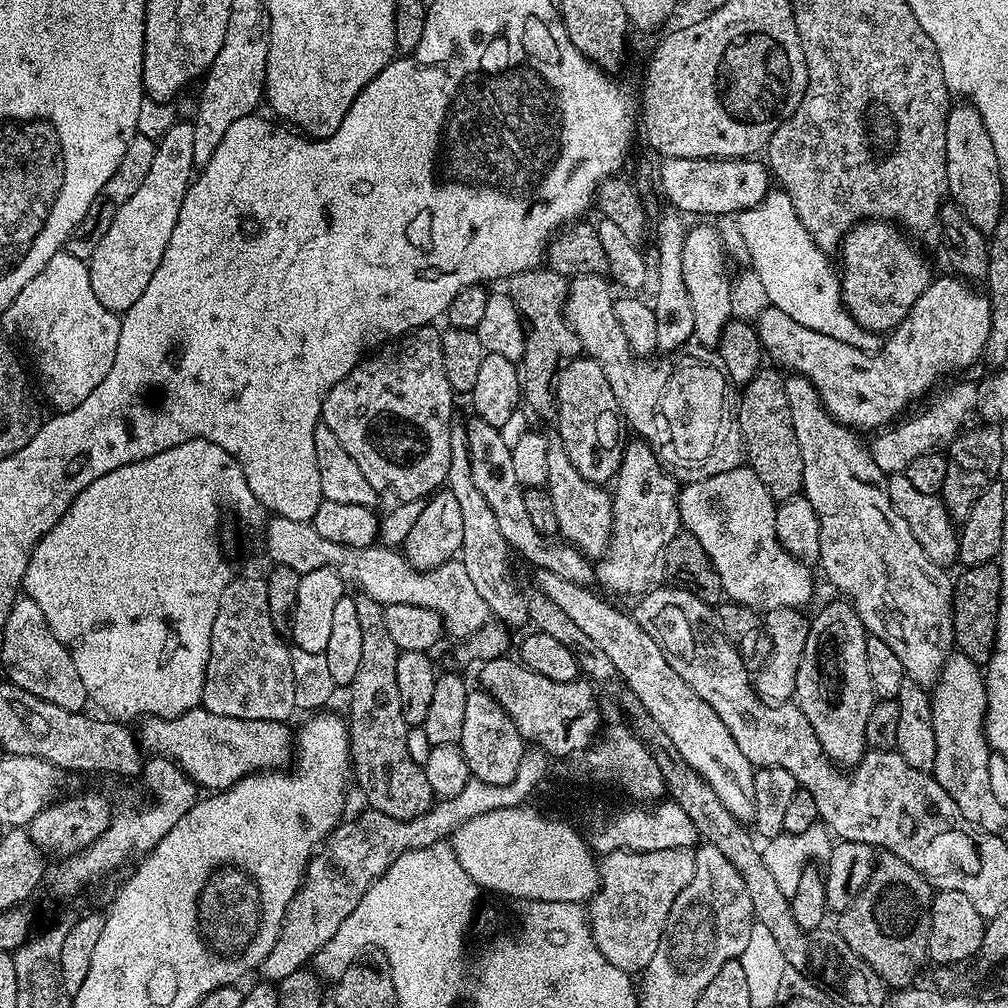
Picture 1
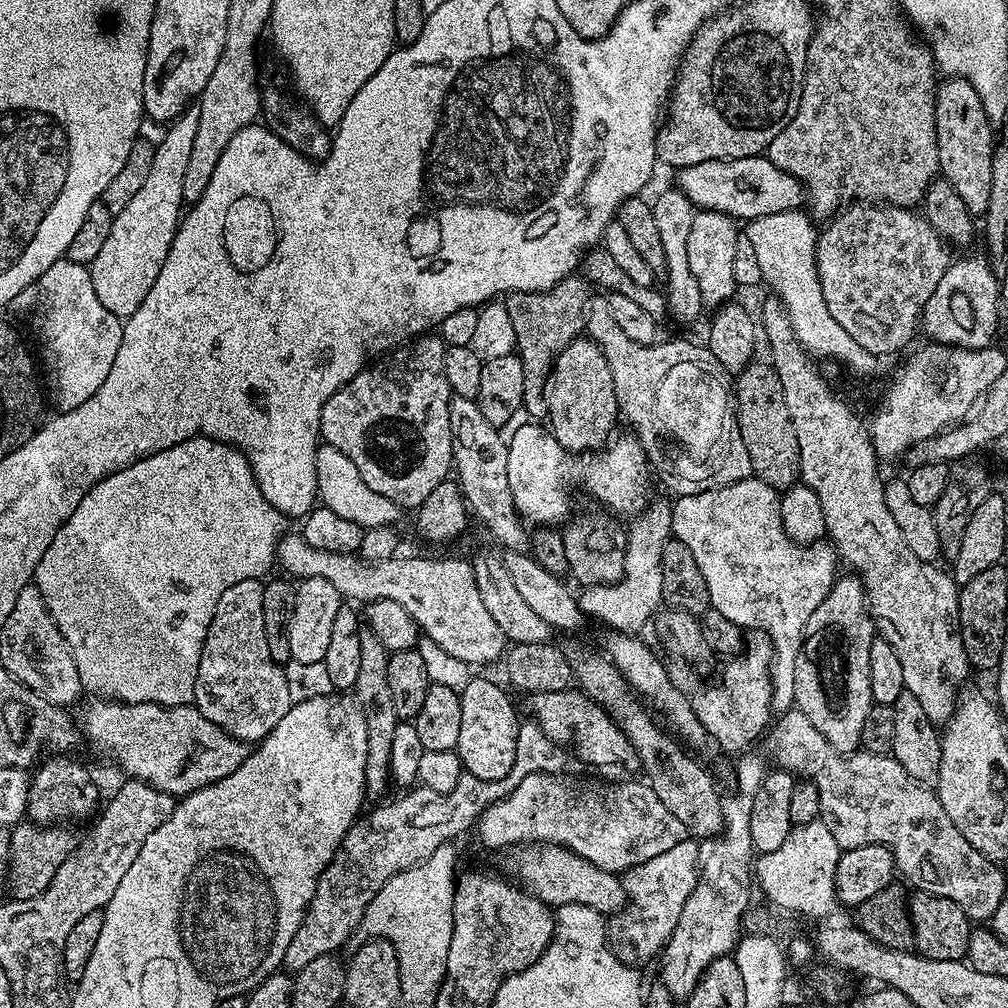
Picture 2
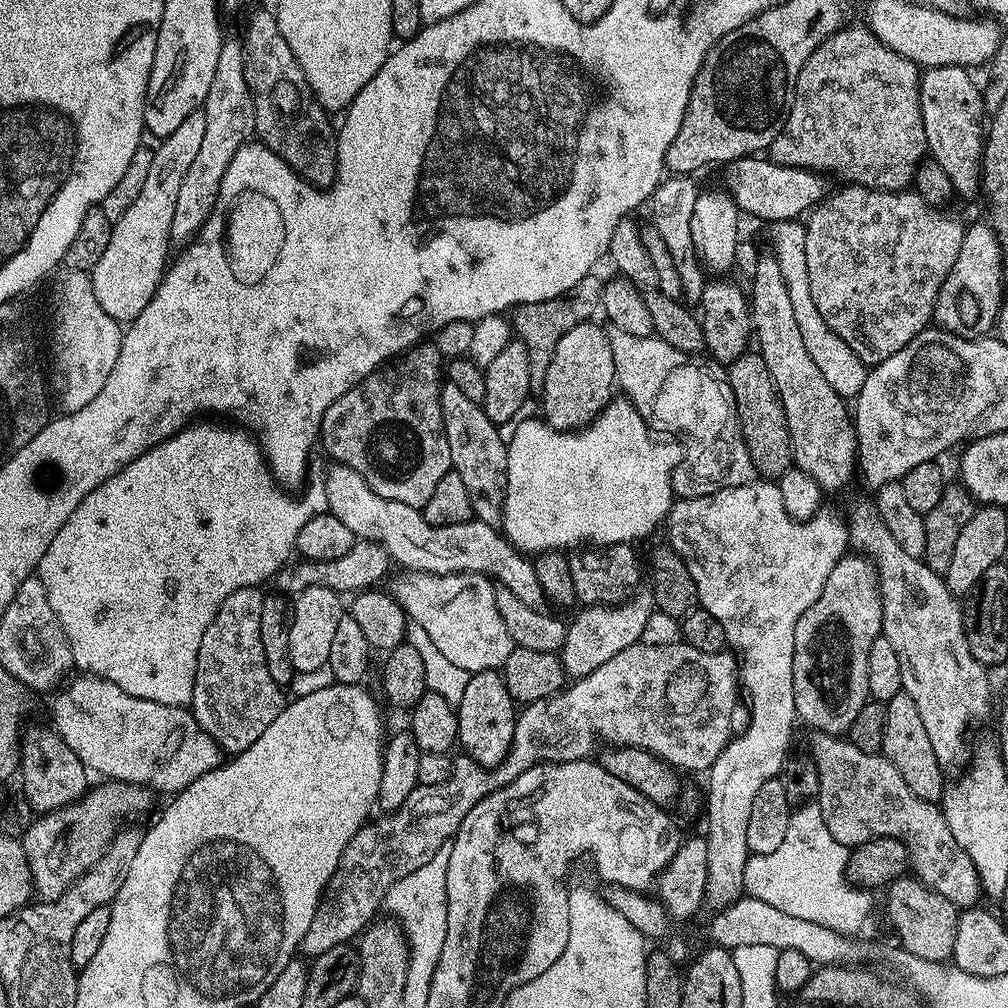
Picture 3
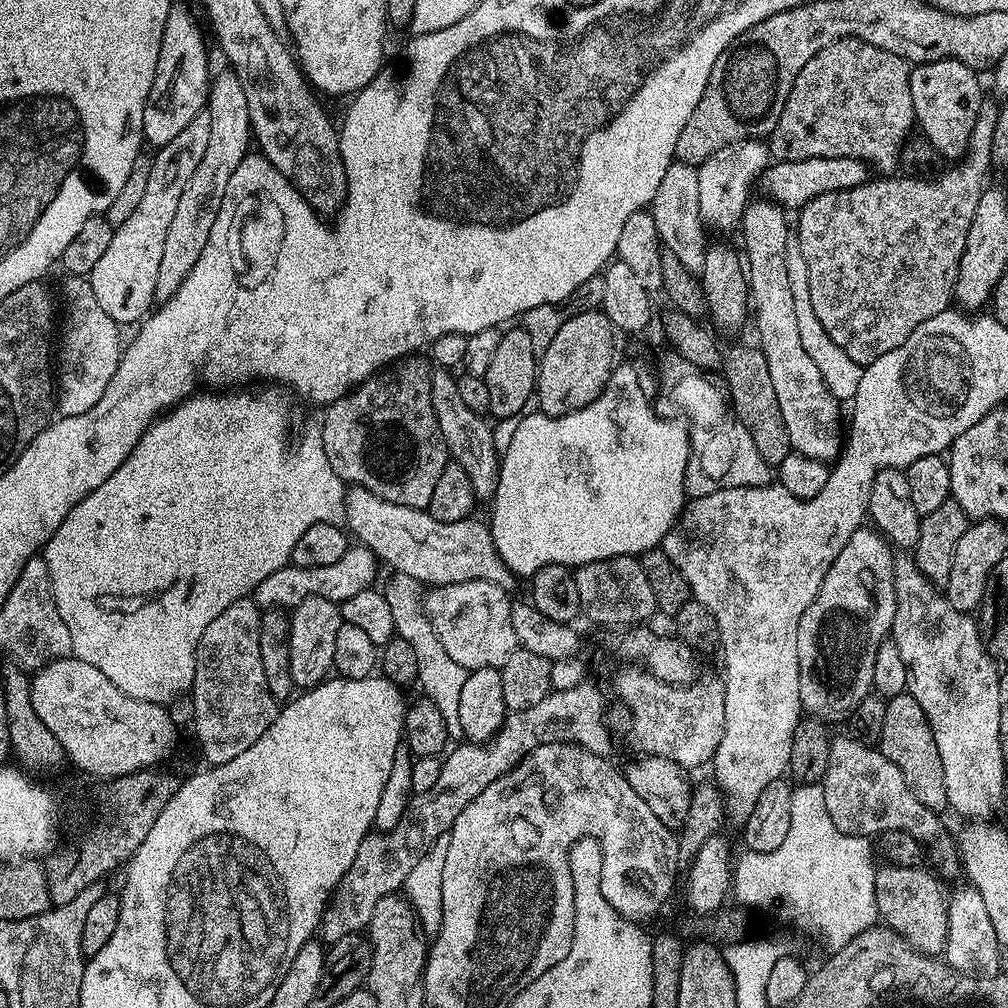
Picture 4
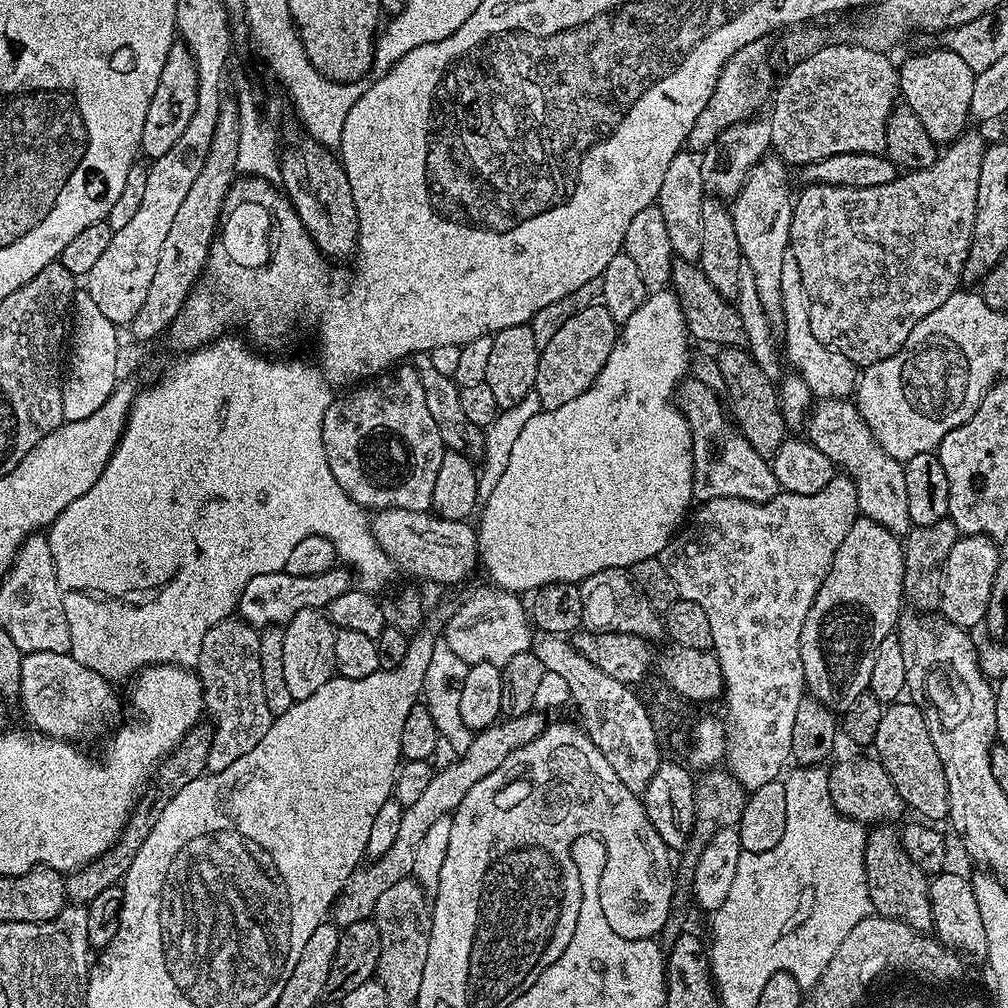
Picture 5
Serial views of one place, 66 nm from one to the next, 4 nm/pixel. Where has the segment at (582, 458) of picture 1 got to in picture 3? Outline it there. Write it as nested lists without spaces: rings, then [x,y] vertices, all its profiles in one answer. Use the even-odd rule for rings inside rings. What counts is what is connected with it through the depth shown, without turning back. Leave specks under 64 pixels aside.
[[[585,322],[566,330],[562,339],[558,341],[554,349],[554,358],[550,358],[550,366],[546,370],[544,387],[544,423],[550,425],[559,432],[575,432],[577,428],[586,428],[596,415],[614,399],[614,389],[617,387],[616,371],[614,370],[614,354],[610,354],[610,338],[607,331],[599,328],[596,322]]]

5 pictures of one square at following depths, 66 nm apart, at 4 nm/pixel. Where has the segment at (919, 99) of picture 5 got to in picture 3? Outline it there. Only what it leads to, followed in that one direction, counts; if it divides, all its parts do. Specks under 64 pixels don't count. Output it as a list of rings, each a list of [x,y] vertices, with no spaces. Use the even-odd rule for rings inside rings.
[[[959,64],[929,68],[920,78],[920,105],[926,142],[931,159],[946,170],[957,197],[981,191],[980,167],[984,157],[986,113],[981,85],[972,81],[973,73]]]

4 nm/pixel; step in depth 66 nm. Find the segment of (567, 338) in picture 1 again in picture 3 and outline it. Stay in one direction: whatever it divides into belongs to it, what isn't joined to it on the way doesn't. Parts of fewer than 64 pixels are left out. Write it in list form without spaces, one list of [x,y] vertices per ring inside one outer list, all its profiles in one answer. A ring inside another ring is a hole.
[[[590,274],[582,278],[582,282],[578,282],[578,286],[574,286],[565,296],[515,305],[510,316],[510,323],[514,329],[515,339],[521,340],[526,346],[526,354],[530,354],[530,386],[534,390],[543,389],[550,358],[554,358],[554,349],[557,348],[558,341],[562,339],[562,334],[595,317],[592,315],[600,308],[600,296],[604,292],[604,285],[603,279],[599,280],[596,274]]]

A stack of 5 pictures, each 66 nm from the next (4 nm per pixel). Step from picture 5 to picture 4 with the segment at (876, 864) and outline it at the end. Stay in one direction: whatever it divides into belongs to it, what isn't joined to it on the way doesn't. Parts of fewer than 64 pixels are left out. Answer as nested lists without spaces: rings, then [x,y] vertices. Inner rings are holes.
[[[889,863],[877,867],[874,882],[877,914],[883,927],[897,932],[910,942],[910,946],[914,946],[914,950],[927,956],[940,956],[948,933],[948,903],[946,892],[940,889],[939,882],[926,869],[924,866],[911,868]]]

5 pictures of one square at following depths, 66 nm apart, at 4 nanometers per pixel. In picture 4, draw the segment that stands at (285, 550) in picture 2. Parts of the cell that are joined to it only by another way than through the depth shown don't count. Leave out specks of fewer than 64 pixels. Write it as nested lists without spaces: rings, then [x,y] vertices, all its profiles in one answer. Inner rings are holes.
[[[458,582],[441,588],[432,586],[424,593],[424,610],[433,624],[434,634],[459,666],[473,668],[504,667],[506,658],[518,647],[512,621],[514,600],[494,582]]]

